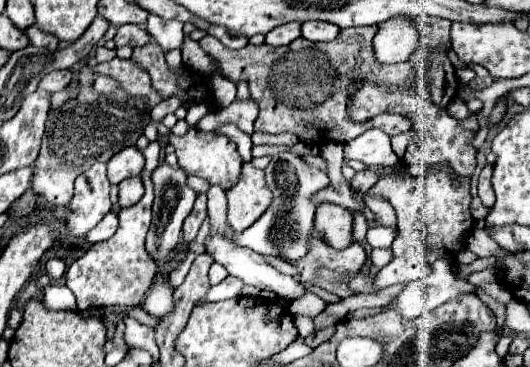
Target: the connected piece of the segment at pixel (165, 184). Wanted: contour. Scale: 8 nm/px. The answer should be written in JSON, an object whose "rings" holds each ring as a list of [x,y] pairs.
{"rings":[[[160,164],[152,174],[152,182],[154,182],[154,206],[152,206],[152,226],[146,238],[146,250],[154,258],[158,268],[164,270],[170,266],[170,258],[176,250],[176,244],[180,242],[182,222],[194,206],[196,192],[188,186],[188,174],[180,166]]]}

